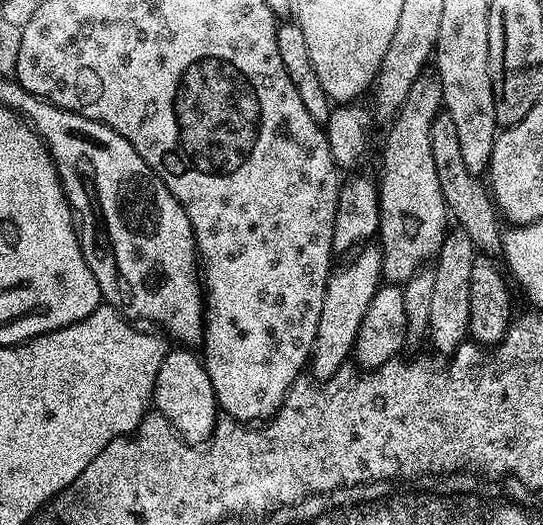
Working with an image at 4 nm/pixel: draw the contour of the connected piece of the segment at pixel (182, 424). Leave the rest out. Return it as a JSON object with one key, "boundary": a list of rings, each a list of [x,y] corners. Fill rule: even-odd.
{"boundary":[[[176,347],[165,353],[162,367],[158,367],[158,375],[154,379],[152,405],[155,412],[161,413],[172,424],[176,434],[187,445],[200,447],[212,439],[218,420],[218,406],[216,392],[214,387],[210,387],[210,375],[203,360],[192,353],[195,352],[188,347]]]}

